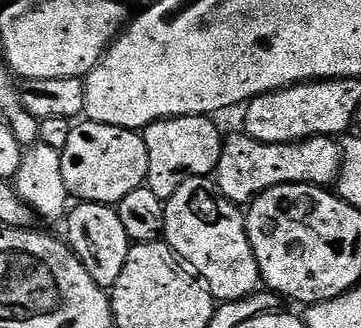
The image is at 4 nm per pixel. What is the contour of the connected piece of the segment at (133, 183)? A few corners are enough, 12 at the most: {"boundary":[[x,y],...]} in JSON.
{"boundary":[[80,121],[61,145],[72,199],[118,207],[144,186],[142,133]]}

